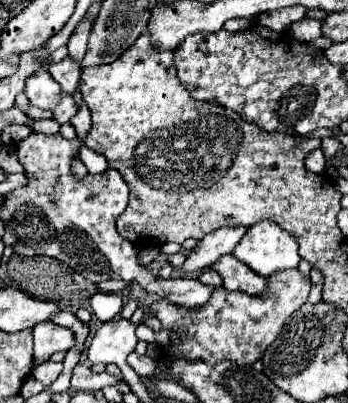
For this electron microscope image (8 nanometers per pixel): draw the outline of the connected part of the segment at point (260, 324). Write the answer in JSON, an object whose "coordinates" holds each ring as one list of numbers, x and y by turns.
{"coordinates":[[284,270,280,274,272,274,270,282,274,282,274,290,270,290,272,294,268,296,226,292,220,286,214,290,214,298,210,298,210,302,202,310,186,310,162,298,150,304,150,316,160,318,166,330,178,332,180,344,170,346,176,356,184,356,190,360,202,358,210,364,222,360,234,360,240,366,250,366,252,362,262,358,264,350,274,342,284,322,308,300,310,292,310,280,302,278,298,270]]}

